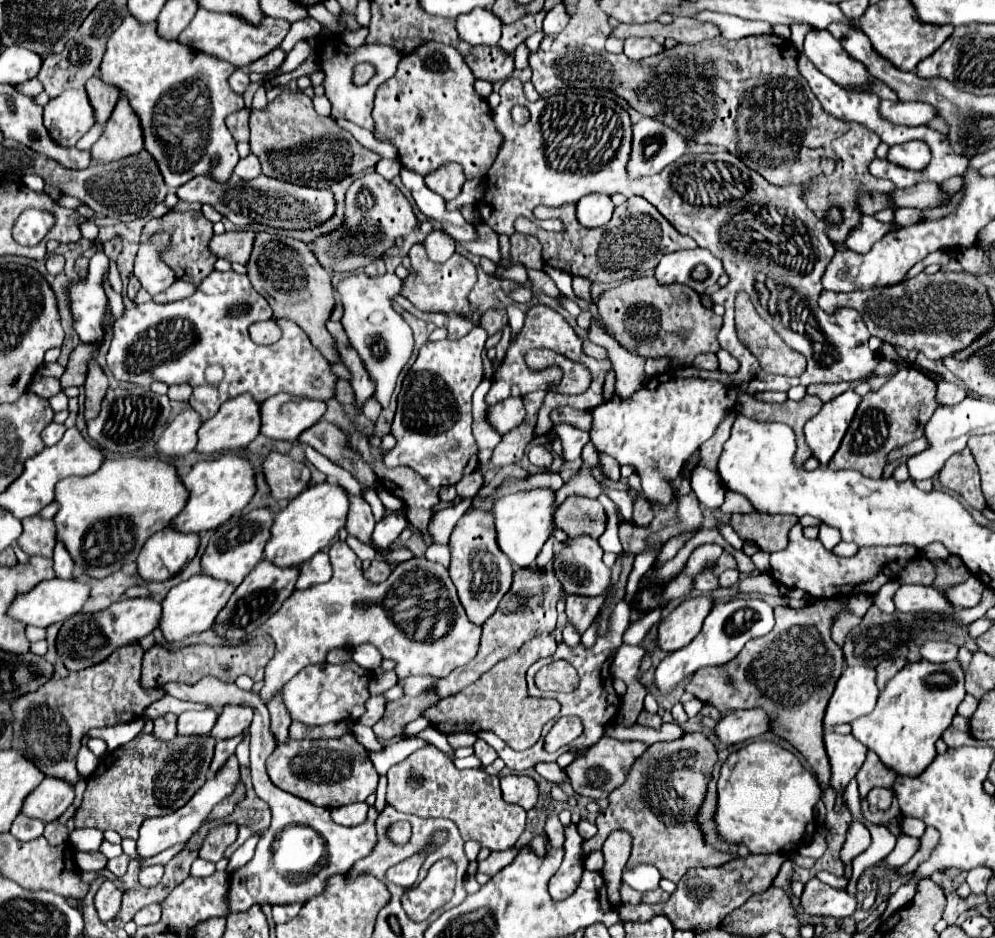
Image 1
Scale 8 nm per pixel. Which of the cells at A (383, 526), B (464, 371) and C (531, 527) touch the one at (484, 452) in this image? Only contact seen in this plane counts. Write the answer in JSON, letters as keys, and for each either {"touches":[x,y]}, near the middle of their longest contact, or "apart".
{"A":"apart","B":{"touches":[476,444]},"C":"apart"}

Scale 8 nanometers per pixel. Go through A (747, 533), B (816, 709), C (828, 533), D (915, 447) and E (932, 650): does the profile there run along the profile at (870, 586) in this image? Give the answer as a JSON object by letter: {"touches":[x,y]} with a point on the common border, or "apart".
{"A":{"touches":[788,540]},"B":{"touches":[824,599]},"C":{"touches":[823,545]},"D":"apart","E":"apart"}

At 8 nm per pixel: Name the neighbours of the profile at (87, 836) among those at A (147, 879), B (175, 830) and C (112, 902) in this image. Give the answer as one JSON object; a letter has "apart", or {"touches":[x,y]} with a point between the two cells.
{"A":"apart","B":"apart","C":"apart"}

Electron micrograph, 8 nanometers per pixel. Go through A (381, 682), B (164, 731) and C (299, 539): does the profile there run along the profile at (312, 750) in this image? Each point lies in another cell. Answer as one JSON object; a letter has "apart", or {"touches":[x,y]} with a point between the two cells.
{"A":"apart","B":"apart","C":"apart"}

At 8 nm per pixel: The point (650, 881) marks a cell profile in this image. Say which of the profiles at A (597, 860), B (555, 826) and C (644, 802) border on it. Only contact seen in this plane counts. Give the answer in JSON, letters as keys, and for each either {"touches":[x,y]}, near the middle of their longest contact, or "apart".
{"A":"apart","B":"apart","C":{"touches":[649,864]}}

